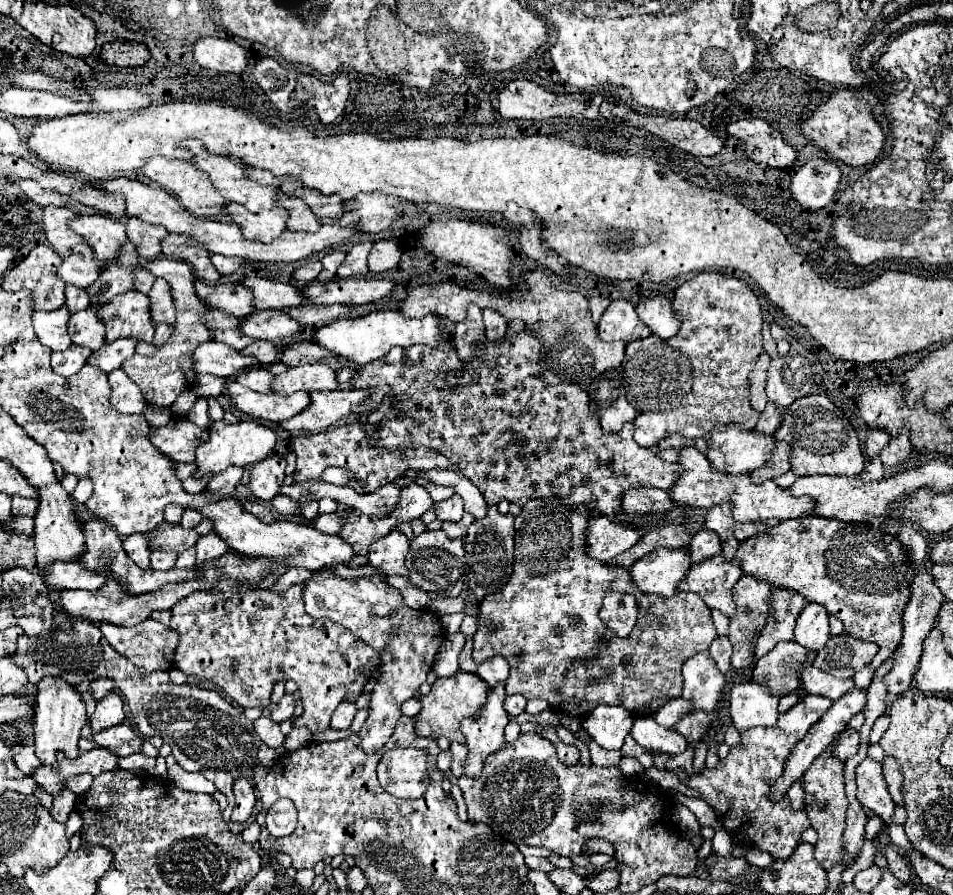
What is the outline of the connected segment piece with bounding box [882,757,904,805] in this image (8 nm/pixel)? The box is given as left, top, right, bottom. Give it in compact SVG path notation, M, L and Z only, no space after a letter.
M892 757L884 759L882 763L884 767L884 779L886 779L886 785L888 785L888 791L892 795L892 799L896 801L896 805L902 805L902 793L900 793L900 783L902 783L902 777L900 777L900 769L898 769L898 763L892 761Z

